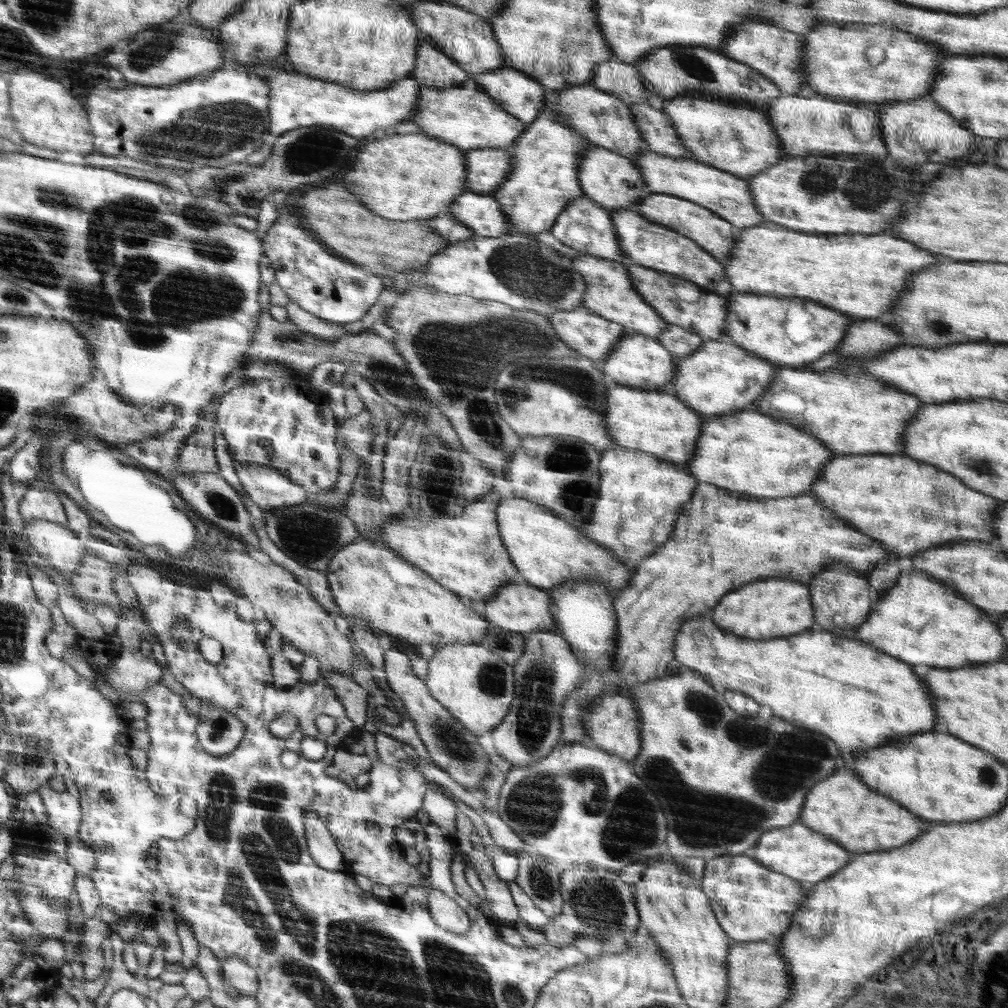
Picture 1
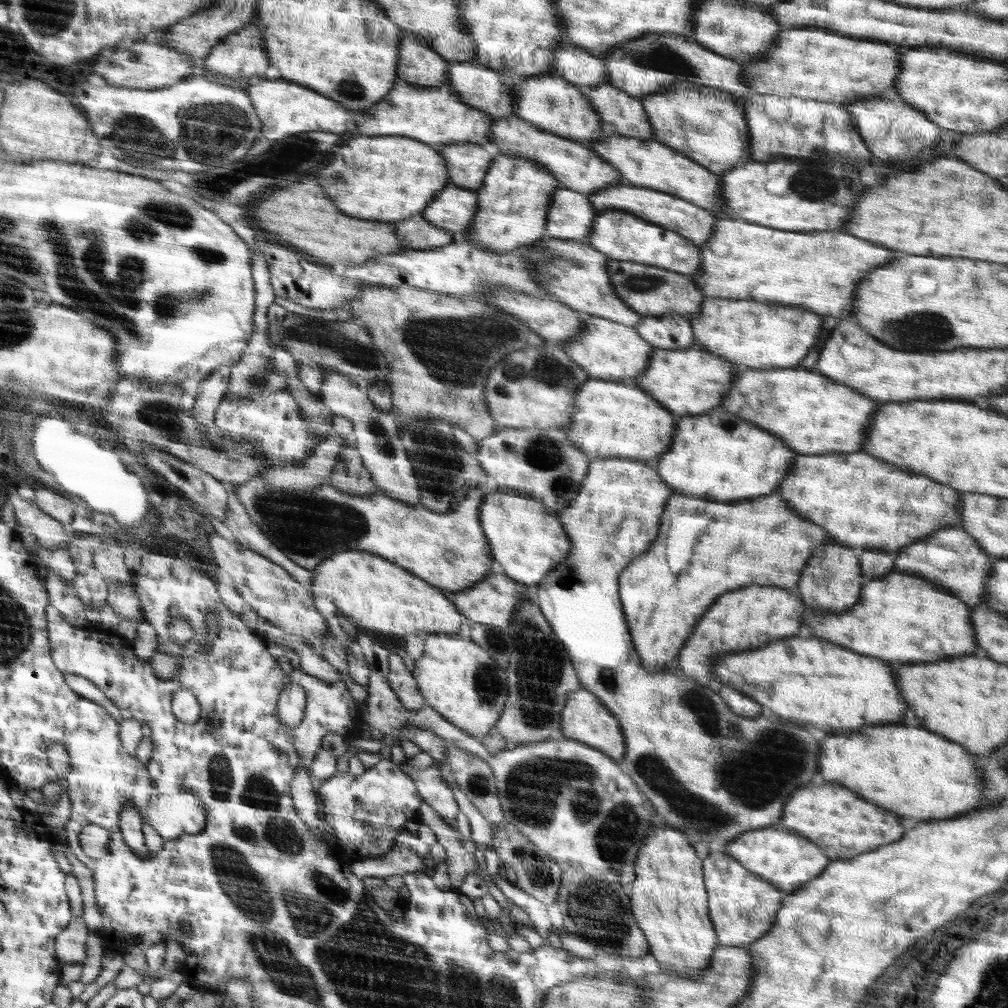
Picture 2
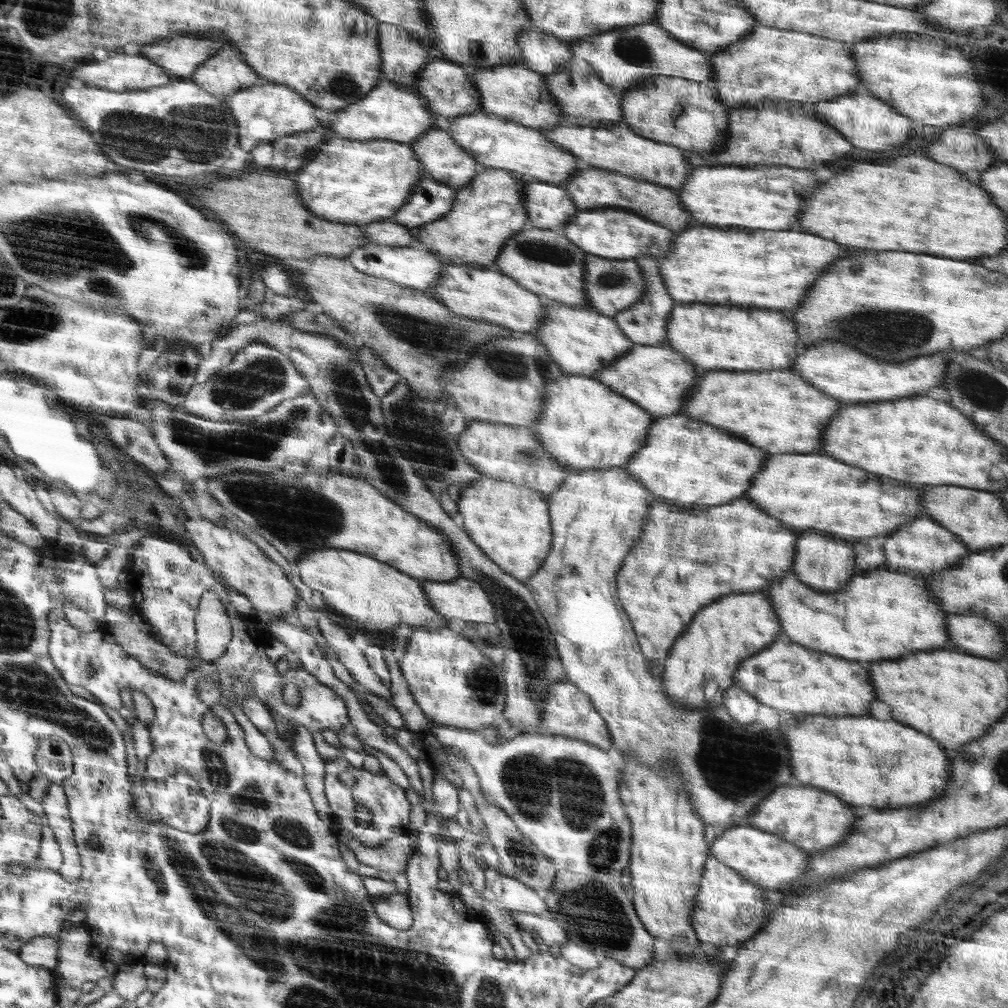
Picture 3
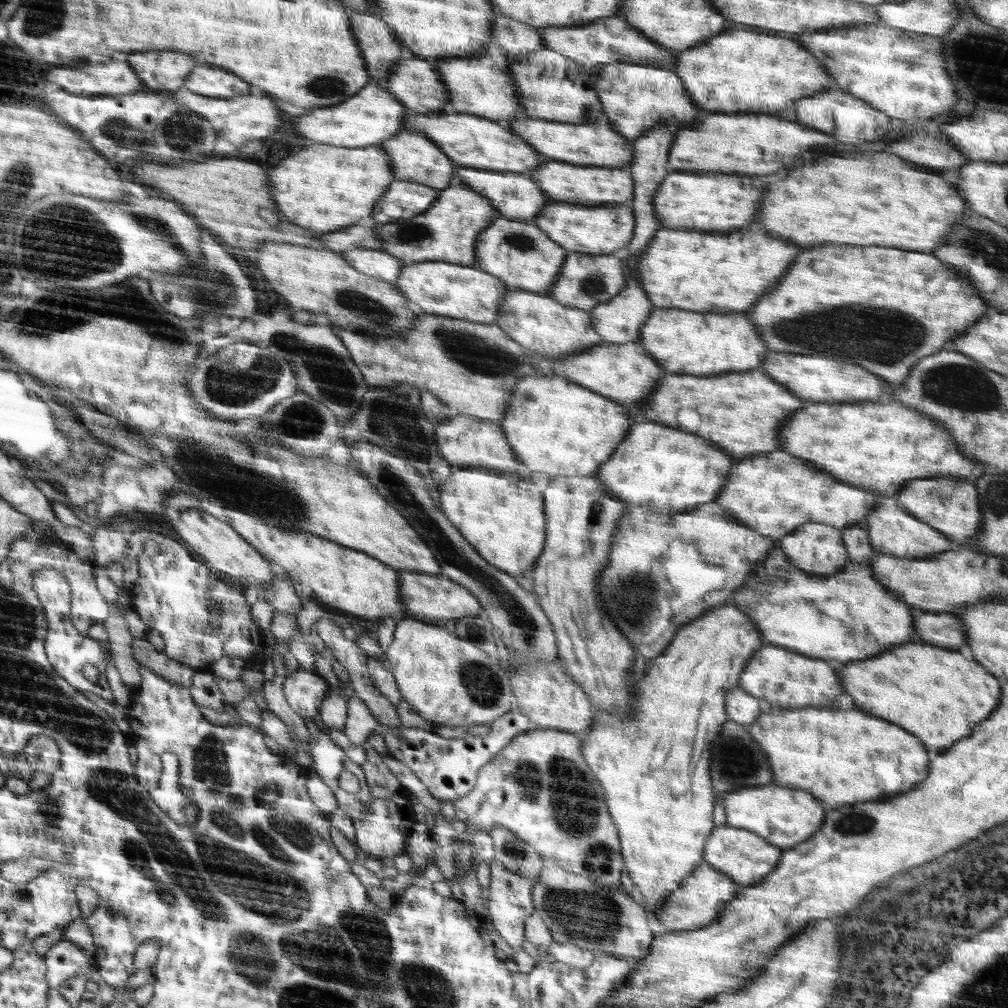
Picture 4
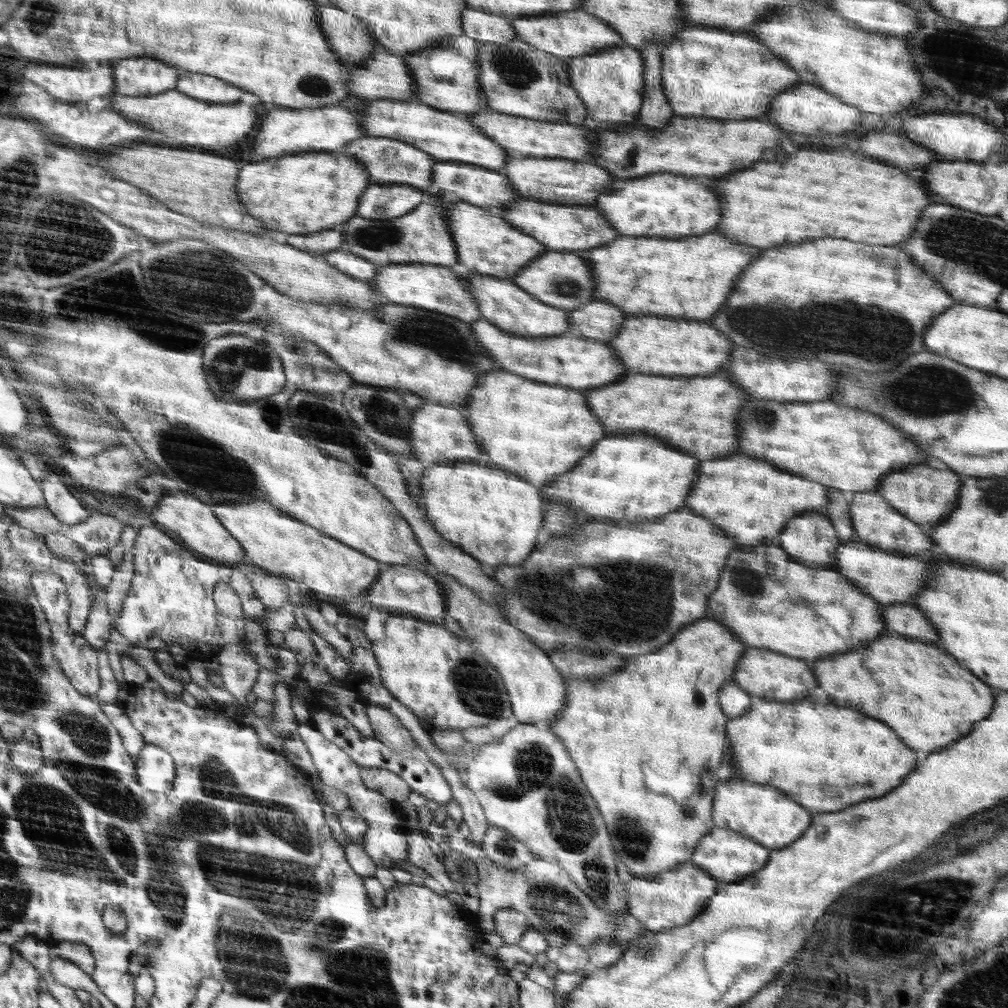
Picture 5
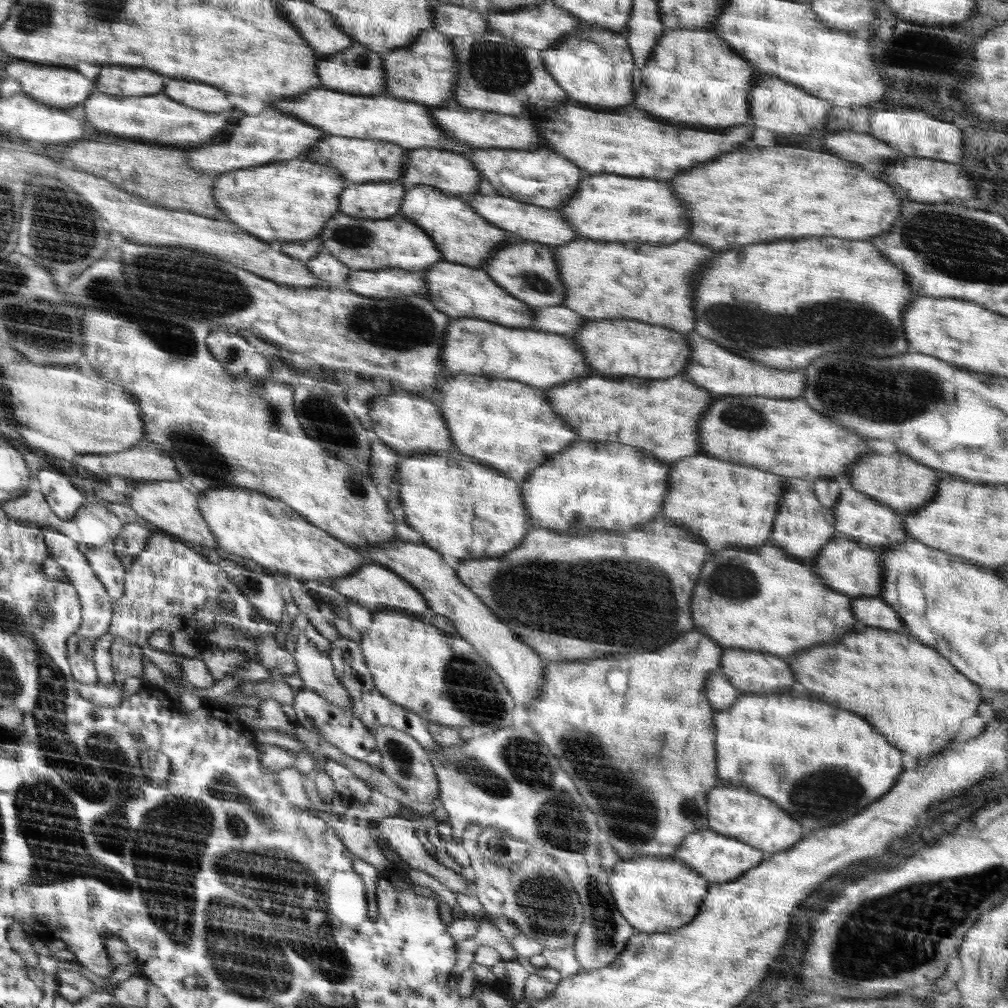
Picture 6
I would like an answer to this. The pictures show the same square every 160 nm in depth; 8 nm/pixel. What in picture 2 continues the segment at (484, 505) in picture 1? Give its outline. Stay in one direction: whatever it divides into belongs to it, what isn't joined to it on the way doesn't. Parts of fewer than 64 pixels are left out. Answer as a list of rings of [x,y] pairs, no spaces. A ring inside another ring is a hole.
[[[256,477],[256,480],[241,483],[233,492],[238,503],[244,506],[250,521],[260,528],[266,538],[292,562],[311,571],[329,556],[346,550],[365,550],[402,565],[416,576],[422,577],[428,584],[435,585],[446,593],[466,591],[491,574],[489,560],[494,560],[494,553],[491,552],[490,540],[487,540],[481,523],[481,510],[487,498],[482,487],[468,490],[458,510],[446,514],[433,512],[420,504],[407,505],[394,500],[388,494],[376,492],[369,495],[351,495],[324,483],[311,491],[276,490],[274,487],[270,488],[263,478]]]

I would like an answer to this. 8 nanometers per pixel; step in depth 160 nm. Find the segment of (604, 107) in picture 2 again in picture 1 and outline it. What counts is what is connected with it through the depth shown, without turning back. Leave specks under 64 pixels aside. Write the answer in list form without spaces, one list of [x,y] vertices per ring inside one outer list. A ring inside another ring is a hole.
[[[630,103],[631,112],[642,129],[643,139],[652,152],[679,159],[694,159],[672,125],[671,117],[646,103]]]

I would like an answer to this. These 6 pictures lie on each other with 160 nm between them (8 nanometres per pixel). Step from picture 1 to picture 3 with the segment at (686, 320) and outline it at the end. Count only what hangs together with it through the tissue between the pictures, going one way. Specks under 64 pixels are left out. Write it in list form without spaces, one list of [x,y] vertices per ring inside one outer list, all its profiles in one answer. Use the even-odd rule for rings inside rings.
[[[596,255],[586,256],[586,291],[590,308],[614,317],[620,311],[635,306],[647,292],[647,281],[642,265],[635,259],[607,259]]]

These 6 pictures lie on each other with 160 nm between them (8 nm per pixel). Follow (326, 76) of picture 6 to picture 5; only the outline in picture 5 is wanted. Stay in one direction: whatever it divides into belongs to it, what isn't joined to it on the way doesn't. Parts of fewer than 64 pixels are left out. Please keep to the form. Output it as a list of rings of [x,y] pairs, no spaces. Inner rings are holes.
[[[378,46],[359,69],[350,71],[350,95],[376,99],[415,100],[415,80],[403,57]]]

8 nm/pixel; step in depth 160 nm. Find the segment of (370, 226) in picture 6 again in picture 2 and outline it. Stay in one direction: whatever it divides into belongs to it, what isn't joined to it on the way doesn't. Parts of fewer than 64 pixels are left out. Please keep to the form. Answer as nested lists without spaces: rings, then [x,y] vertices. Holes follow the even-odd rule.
[[[497,146],[489,147],[493,154],[493,166],[478,193],[478,214],[474,226],[466,234],[466,240],[490,252],[510,252],[520,245],[529,245],[544,238],[547,228],[547,212],[550,210],[555,192],[564,188],[562,181],[551,170],[536,165],[517,154],[500,152]]]

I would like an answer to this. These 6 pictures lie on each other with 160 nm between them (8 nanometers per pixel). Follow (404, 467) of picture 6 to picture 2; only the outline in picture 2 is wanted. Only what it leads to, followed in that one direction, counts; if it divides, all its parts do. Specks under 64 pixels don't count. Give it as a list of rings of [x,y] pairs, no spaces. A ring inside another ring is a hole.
[[[492,492],[481,510],[481,523],[491,552],[505,574],[534,588],[564,559],[570,558],[571,541],[557,513],[532,496],[513,492]]]

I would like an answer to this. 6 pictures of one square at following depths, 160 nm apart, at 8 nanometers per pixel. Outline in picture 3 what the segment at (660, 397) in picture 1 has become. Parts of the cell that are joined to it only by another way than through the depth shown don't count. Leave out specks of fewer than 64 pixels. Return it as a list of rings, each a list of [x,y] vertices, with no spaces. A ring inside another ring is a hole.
[[[566,375],[563,379],[547,386],[547,404],[542,410],[542,415],[530,424],[539,434],[543,448],[559,461],[559,464],[570,468],[573,472],[588,469],[604,470],[612,467],[624,467],[630,463],[632,456],[636,456],[651,438],[651,428],[656,420],[643,406],[628,400],[623,394],[616,393],[603,382],[594,377],[580,375]]]

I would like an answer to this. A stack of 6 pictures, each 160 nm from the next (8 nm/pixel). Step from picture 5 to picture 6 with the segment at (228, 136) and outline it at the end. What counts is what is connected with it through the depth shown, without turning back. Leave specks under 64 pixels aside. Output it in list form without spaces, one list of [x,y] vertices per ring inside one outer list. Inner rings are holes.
[[[96,90],[82,107],[86,112],[86,119],[96,132],[110,132],[116,136],[124,136],[124,140],[138,142],[205,145],[206,142],[215,142],[214,138],[222,136],[228,126],[228,118],[224,114],[212,114],[198,108],[190,108],[178,100],[172,100],[164,92],[138,97],[117,97]]]

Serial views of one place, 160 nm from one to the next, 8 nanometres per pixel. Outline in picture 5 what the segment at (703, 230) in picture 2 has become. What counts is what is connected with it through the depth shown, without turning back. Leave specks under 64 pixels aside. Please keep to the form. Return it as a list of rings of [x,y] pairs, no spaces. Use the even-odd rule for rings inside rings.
[[[524,157],[522,159],[511,158],[510,163],[507,164],[506,167],[500,169],[499,172],[510,177],[511,184],[514,184],[514,187],[518,189],[519,195],[526,200],[534,200],[534,201],[543,201],[546,203],[554,204],[554,205],[564,205],[564,204],[582,204],[582,205],[592,205],[596,200],[598,200],[598,196],[602,195],[602,192],[608,192],[610,190],[606,190],[606,188],[612,188],[612,180],[618,180],[618,178],[612,178],[612,174],[608,174],[608,170],[601,168],[600,166],[596,166],[593,162],[588,160],[578,160],[574,159],[563,159],[563,158],[552,158],[552,157]]]

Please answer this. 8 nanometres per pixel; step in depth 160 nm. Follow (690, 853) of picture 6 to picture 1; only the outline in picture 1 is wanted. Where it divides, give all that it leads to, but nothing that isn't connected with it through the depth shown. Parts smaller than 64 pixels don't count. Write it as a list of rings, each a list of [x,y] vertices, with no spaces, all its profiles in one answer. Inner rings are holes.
[[[799,821],[760,835],[759,846],[754,848],[754,857],[770,870],[800,881],[803,891],[808,894],[814,890],[816,883],[822,883],[830,876],[837,875],[853,860],[852,854],[848,853],[844,846],[836,844],[819,832],[812,831]]]

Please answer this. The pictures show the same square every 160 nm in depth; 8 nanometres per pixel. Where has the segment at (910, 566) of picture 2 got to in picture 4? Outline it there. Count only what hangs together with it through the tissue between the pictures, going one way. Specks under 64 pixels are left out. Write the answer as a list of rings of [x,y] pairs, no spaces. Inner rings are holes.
[[[895,496],[880,498],[880,504],[865,516],[865,526],[869,543],[878,555],[886,555],[901,559],[924,559],[952,550],[955,546],[943,532],[924,524],[915,516],[904,511]]]

